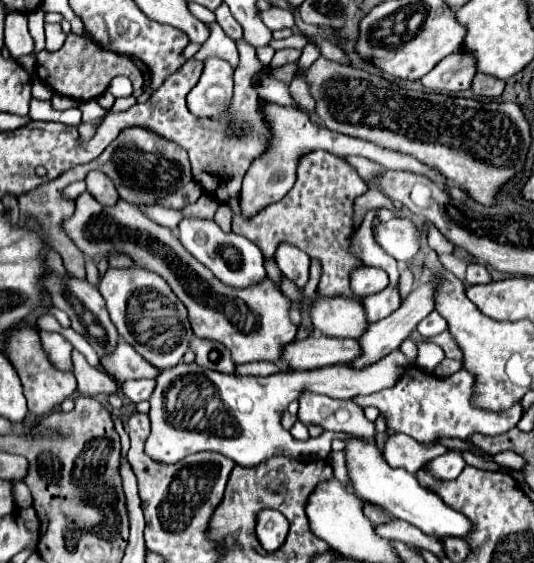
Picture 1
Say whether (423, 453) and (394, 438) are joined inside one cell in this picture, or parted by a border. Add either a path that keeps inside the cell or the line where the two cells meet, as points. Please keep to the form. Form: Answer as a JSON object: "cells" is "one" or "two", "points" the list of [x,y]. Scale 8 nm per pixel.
{"cells":"one","points":[[408,450]]}

